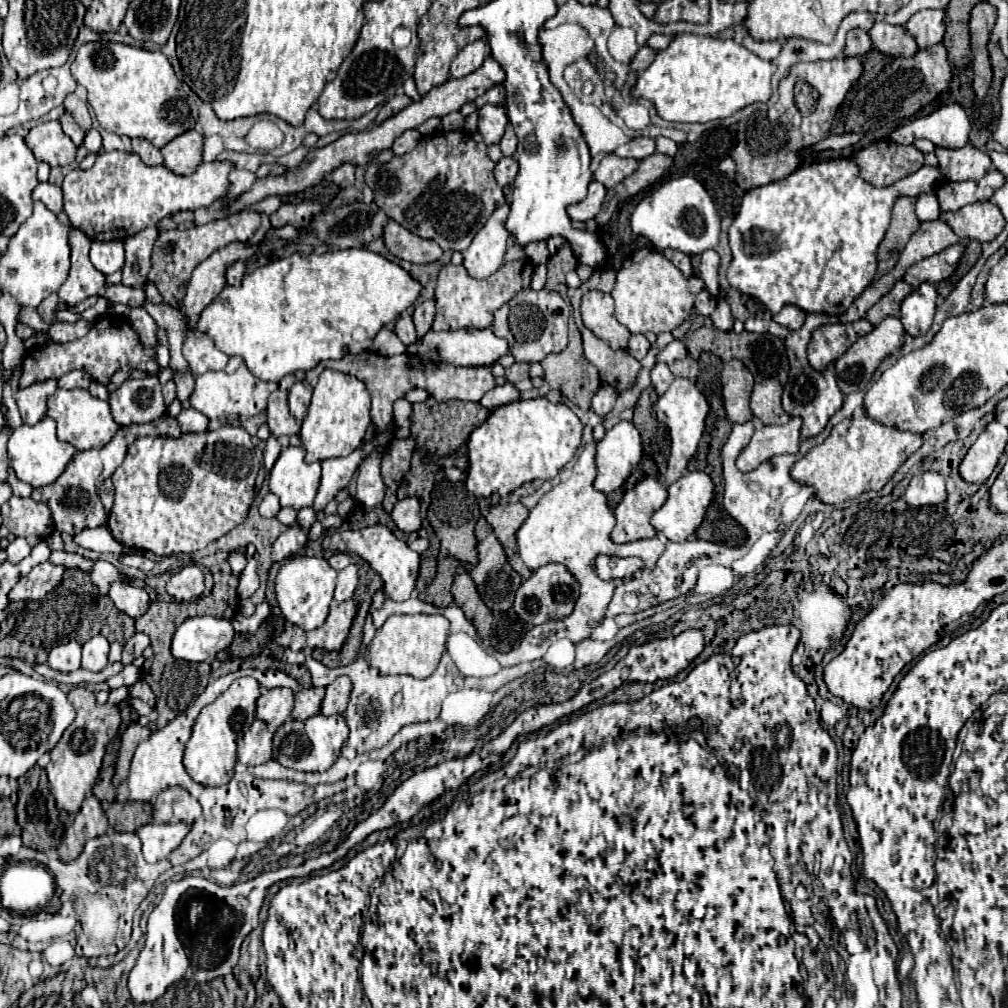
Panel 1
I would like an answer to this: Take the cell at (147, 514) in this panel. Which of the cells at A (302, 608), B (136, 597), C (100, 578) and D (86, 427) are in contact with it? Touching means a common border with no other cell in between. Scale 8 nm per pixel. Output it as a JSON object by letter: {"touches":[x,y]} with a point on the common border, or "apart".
{"A":"apart","B":"apart","C":"apart","D":"apart"}

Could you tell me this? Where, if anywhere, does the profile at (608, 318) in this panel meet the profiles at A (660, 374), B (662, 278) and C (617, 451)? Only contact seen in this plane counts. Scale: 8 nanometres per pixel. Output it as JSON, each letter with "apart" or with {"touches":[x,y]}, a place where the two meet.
{"A":"apart","B":{"touches":[615,315]},"C":"apart"}

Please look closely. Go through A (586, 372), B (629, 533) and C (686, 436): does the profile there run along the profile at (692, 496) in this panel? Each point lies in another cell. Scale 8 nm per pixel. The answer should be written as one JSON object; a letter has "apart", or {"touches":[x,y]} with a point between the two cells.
{"A":"apart","B":{"touches":[659,508]},"C":{"touches":[678,478]}}

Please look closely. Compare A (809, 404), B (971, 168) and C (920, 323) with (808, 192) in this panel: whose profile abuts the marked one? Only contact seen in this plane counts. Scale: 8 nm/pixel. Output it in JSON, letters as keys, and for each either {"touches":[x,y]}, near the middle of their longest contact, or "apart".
{"A":{"touches":[824,313]},"B":{"touches":[940,171]},"C":"apart"}

